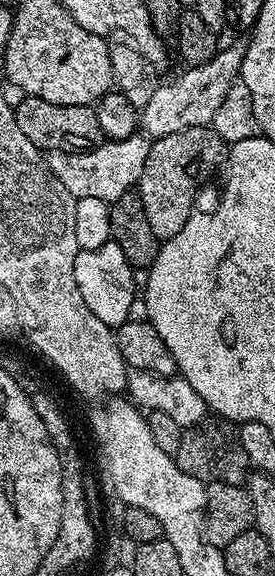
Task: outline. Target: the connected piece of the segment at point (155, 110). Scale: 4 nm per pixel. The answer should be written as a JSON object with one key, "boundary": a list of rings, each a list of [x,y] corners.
{"boundary":[[[240,42],[231,47],[223,46],[204,65],[186,67],[183,75],[175,77],[171,83],[158,87],[140,107],[140,127],[151,140],[168,137],[168,133],[180,133],[184,129],[205,127],[213,124],[216,109],[224,102],[228,89],[239,82],[242,74],[242,62],[246,48]]]}

